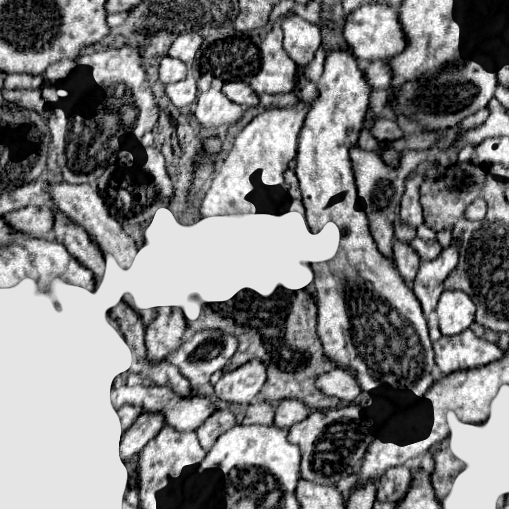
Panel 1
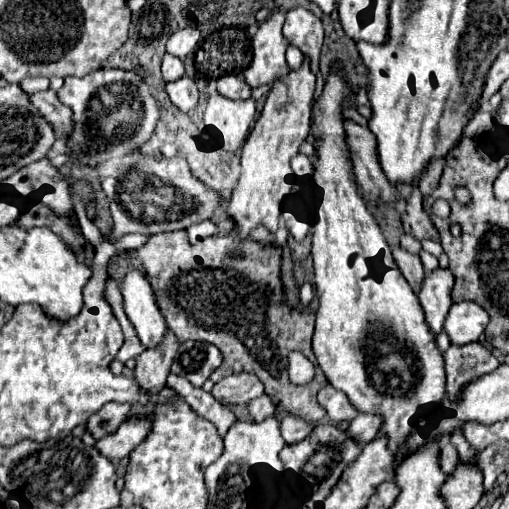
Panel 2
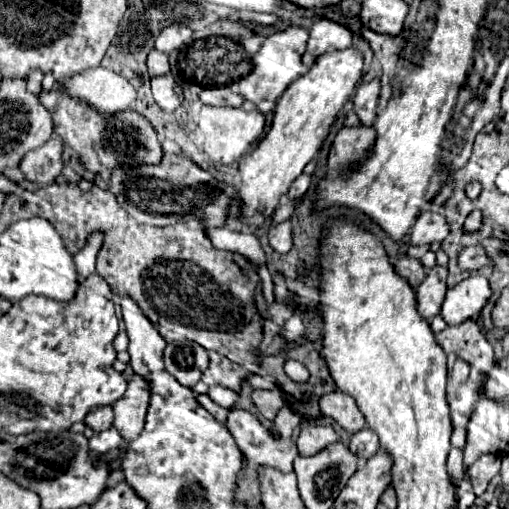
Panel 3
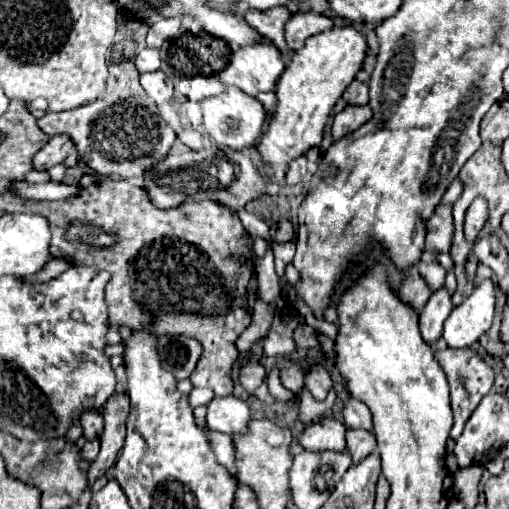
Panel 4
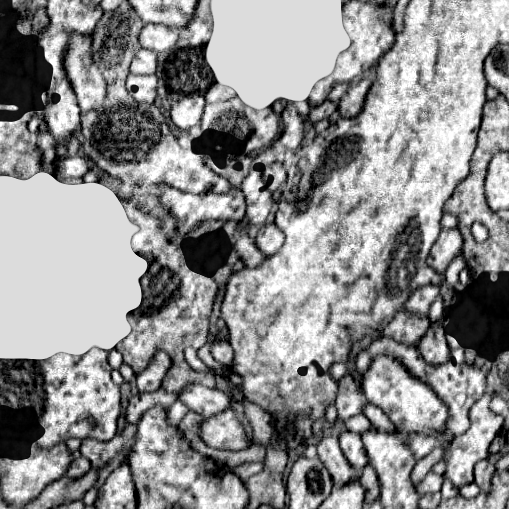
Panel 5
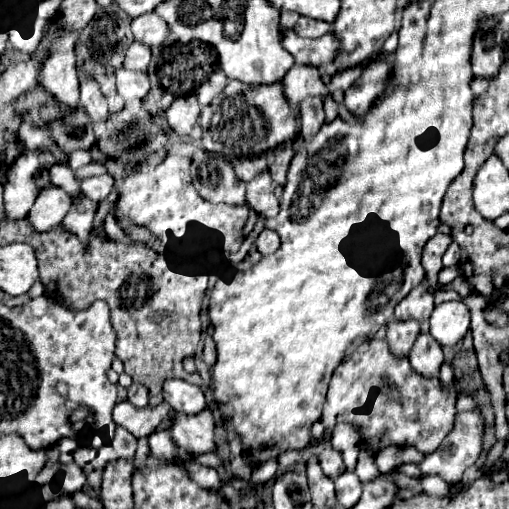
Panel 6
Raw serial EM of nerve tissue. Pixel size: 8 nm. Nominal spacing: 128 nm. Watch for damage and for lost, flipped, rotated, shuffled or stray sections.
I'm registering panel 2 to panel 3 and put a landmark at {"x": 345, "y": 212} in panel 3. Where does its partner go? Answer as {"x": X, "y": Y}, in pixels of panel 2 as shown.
{"x": 347, "y": 193}

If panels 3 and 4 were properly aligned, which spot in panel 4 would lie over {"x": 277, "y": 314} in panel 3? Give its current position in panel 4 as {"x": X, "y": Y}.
{"x": 282, "y": 303}

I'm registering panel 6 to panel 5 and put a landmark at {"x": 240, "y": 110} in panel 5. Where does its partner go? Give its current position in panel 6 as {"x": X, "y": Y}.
{"x": 243, "y": 105}

